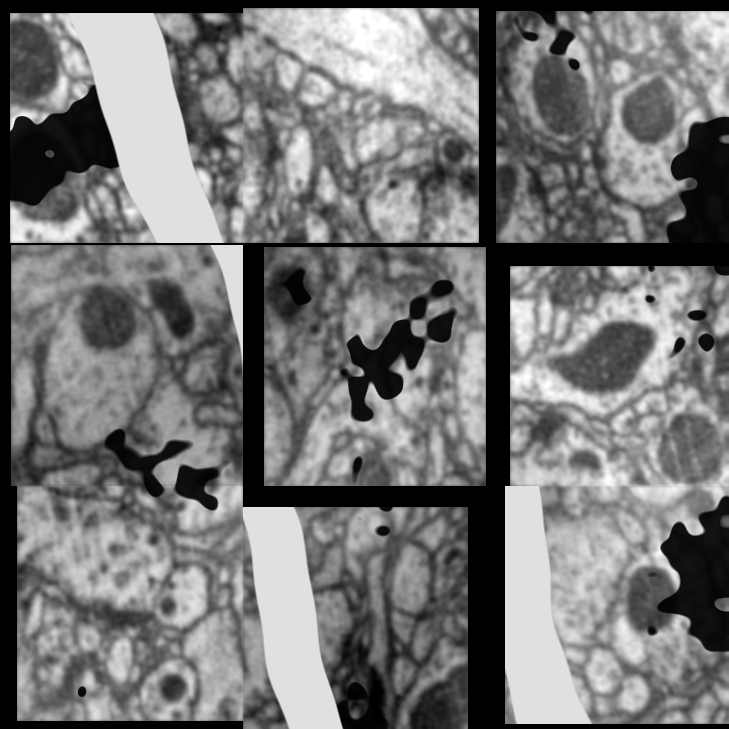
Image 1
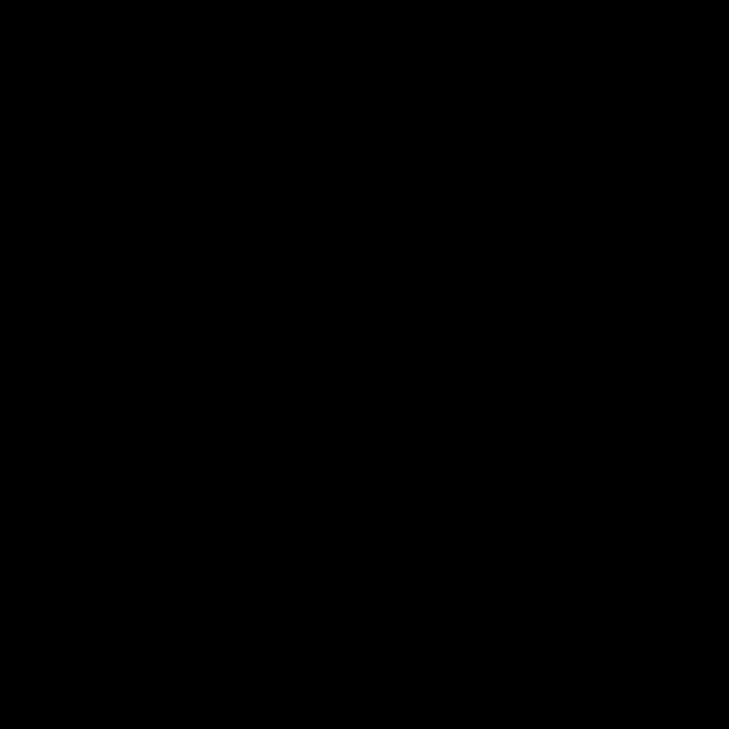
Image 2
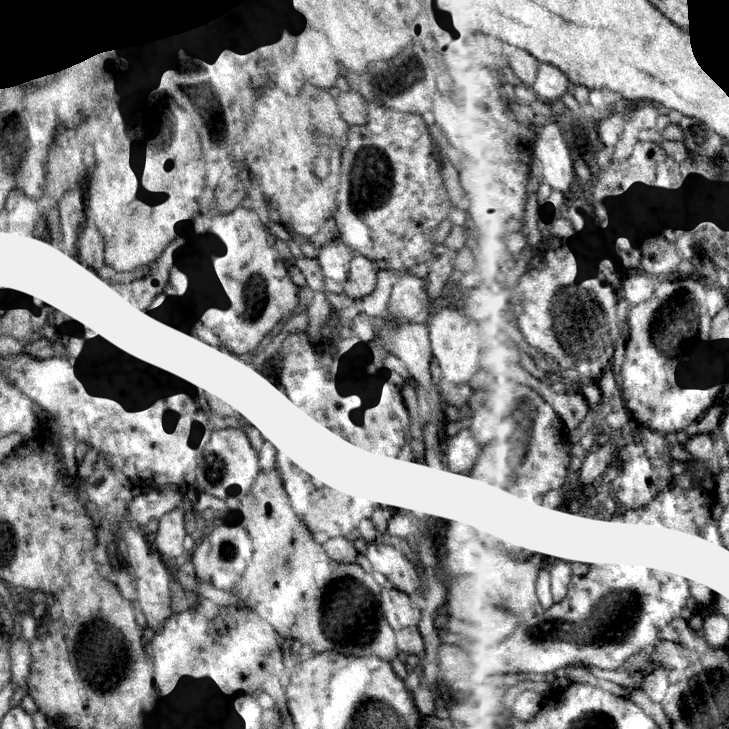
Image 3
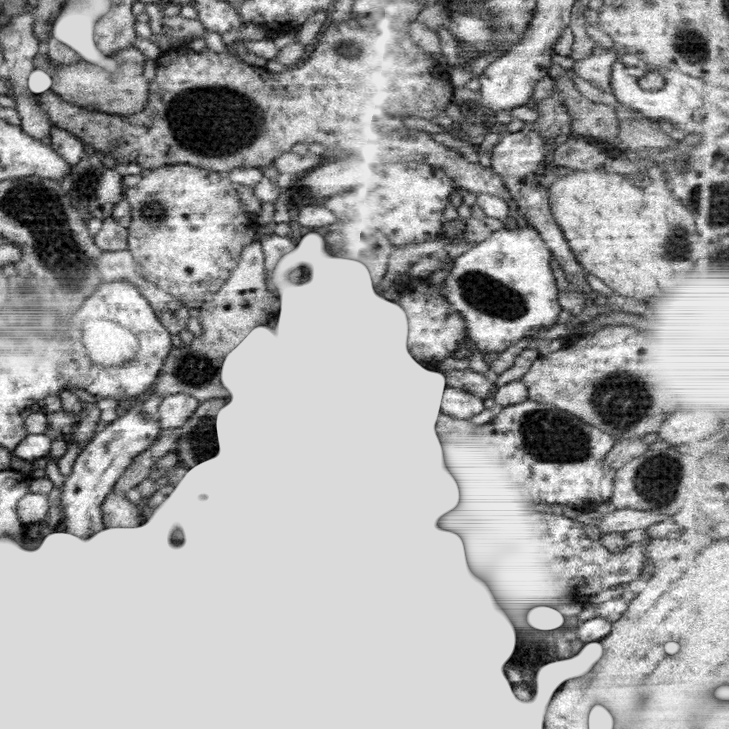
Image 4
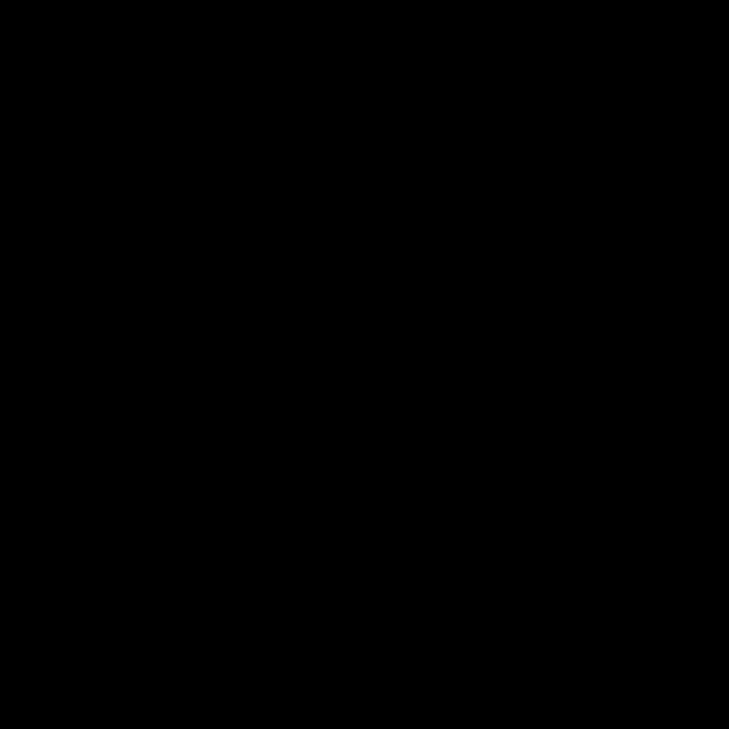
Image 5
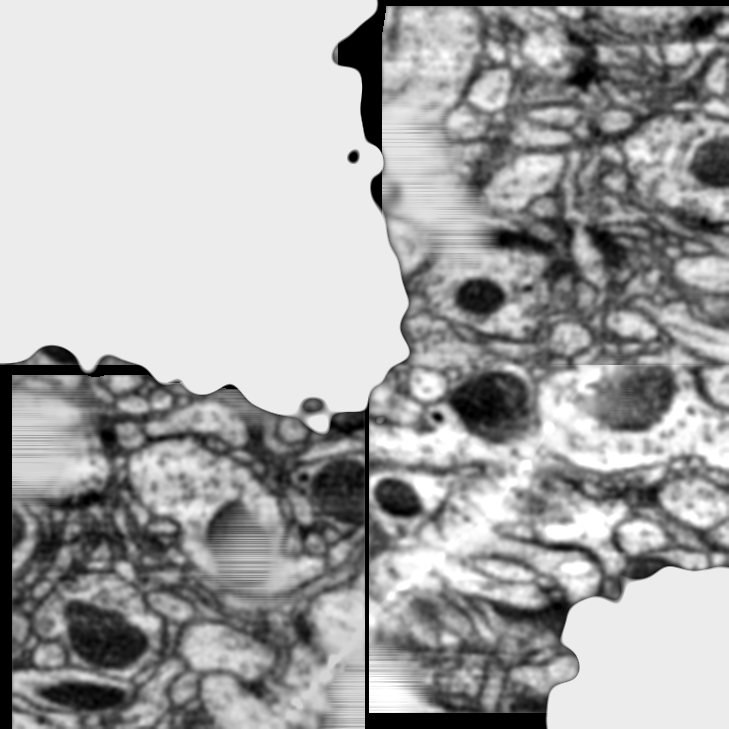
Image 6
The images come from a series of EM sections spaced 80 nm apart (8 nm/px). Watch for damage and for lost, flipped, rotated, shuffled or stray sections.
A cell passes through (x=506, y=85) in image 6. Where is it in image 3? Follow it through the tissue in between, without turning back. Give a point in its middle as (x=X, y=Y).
(x=550, y=85)

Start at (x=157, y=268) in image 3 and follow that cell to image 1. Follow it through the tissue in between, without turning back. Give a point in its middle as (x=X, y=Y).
(x=63, y=485)

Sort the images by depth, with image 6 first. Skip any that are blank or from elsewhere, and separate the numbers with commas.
6, 1, 3, 4

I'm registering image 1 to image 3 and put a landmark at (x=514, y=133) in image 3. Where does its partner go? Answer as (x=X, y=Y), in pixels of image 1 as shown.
(x=266, y=138)

